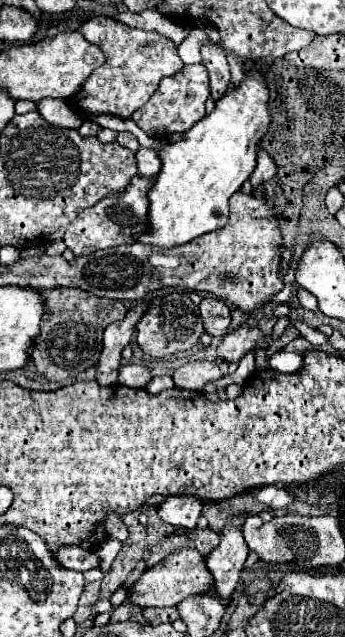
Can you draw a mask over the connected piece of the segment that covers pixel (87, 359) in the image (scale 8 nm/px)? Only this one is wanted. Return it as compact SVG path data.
M50 288L44 298L44 316L40 334L34 340L30 358L36 370L54 382L66 380L84 372L98 362L102 350L102 332L108 324L118 322L126 316L126 306L120 300L98 298L80 288Z

